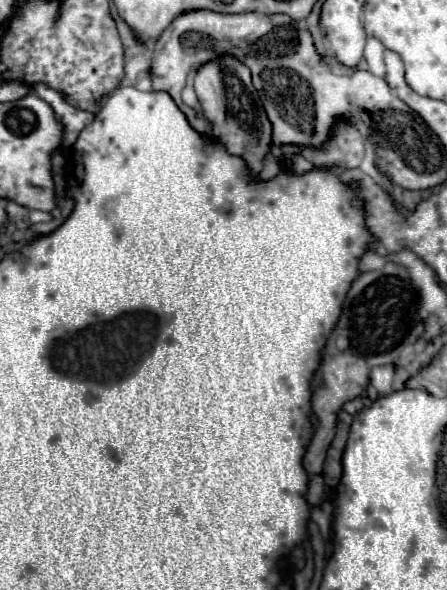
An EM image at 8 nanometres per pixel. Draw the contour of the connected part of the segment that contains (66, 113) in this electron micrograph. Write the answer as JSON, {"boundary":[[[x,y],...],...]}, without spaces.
{"boundary":[[[32,85],[32,89],[36,91],[36,95],[40,99],[44,99],[46,103],[50,103],[50,107],[54,109],[56,113],[56,119],[64,125],[66,133],[64,133],[64,145],[74,145],[80,131],[92,123],[92,119],[96,119],[94,113],[88,113],[88,111],[82,111],[82,109],[76,109],[72,107],[70,103],[64,101],[64,97],[58,93],[58,91],[52,91],[48,85]]]}

